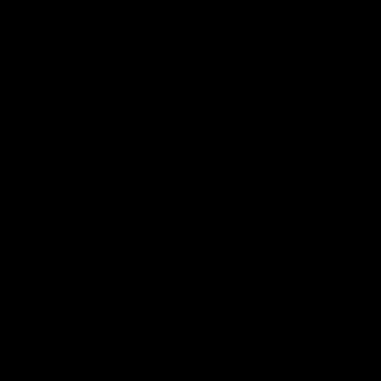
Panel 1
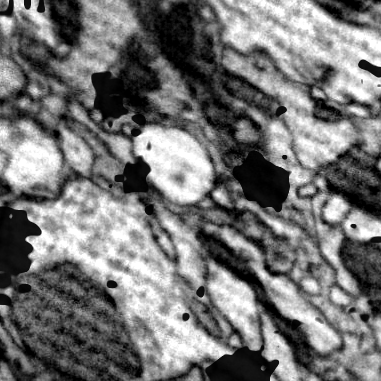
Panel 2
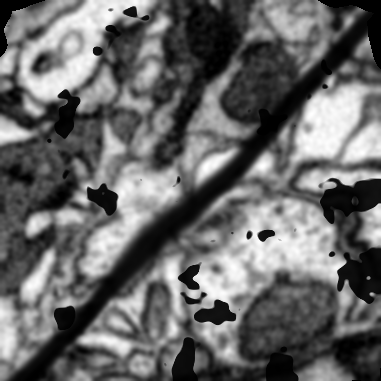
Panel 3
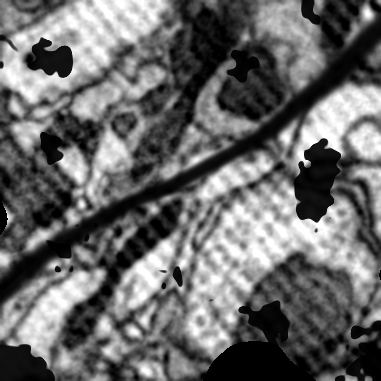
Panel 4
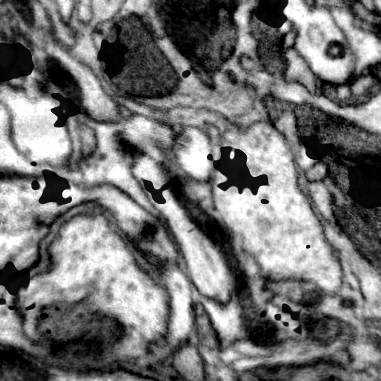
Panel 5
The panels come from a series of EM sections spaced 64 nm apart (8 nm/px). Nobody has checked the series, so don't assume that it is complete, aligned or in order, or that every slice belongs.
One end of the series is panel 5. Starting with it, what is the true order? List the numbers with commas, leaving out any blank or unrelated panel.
5, 3, 4, 2

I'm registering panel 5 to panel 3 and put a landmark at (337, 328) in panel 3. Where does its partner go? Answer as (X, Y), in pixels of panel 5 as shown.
(20, 342)

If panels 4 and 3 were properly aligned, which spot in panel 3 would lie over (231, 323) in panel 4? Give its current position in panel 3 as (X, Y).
(232, 328)

